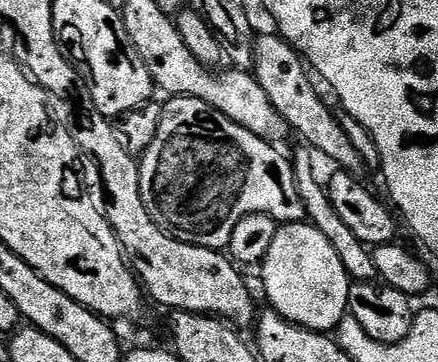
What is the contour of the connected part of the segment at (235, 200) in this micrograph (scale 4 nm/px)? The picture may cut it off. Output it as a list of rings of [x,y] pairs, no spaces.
[[[190,95],[173,97],[161,108],[161,120],[159,121],[159,133],[155,133],[155,141],[146,149],[144,155],[140,156],[139,166],[141,168],[141,196],[143,205],[147,205],[147,213],[155,221],[157,227],[161,227],[172,239],[178,239],[184,243],[190,243],[196,247],[206,247],[212,251],[224,252],[231,241],[231,233],[235,233],[235,225],[243,221],[251,213],[263,213],[267,217],[276,219],[278,224],[300,223],[305,219],[305,206],[299,197],[299,185],[293,172],[293,165],[290,156],[283,152],[276,151],[274,144],[268,139],[261,139],[255,133],[251,133],[243,125],[231,121],[223,113],[219,113],[211,105],[207,105],[198,99],[192,99]]]

